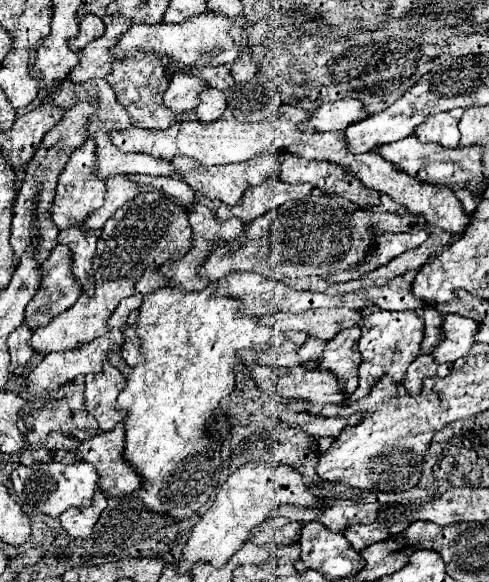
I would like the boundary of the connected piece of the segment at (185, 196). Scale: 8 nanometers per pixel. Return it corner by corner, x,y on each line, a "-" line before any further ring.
128,174
130,180
134,180
136,184
144,186
144,188
156,188
160,192
164,192
168,198
174,198
178,202
182,202
184,206
190,206
196,200
194,190
182,180
182,178
166,178
166,176
136,176
136,174

